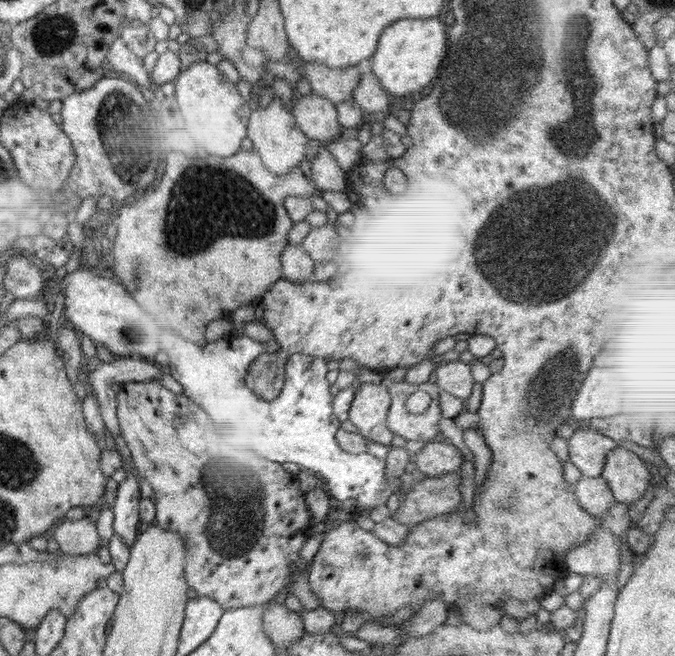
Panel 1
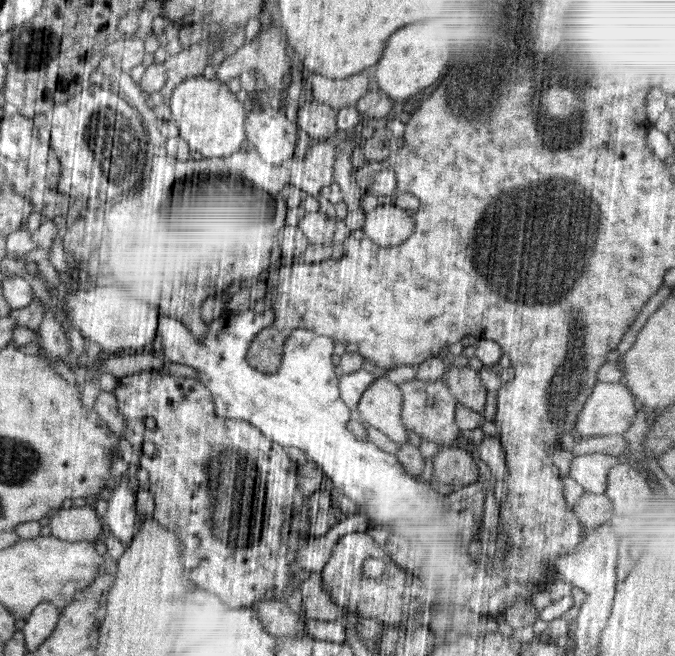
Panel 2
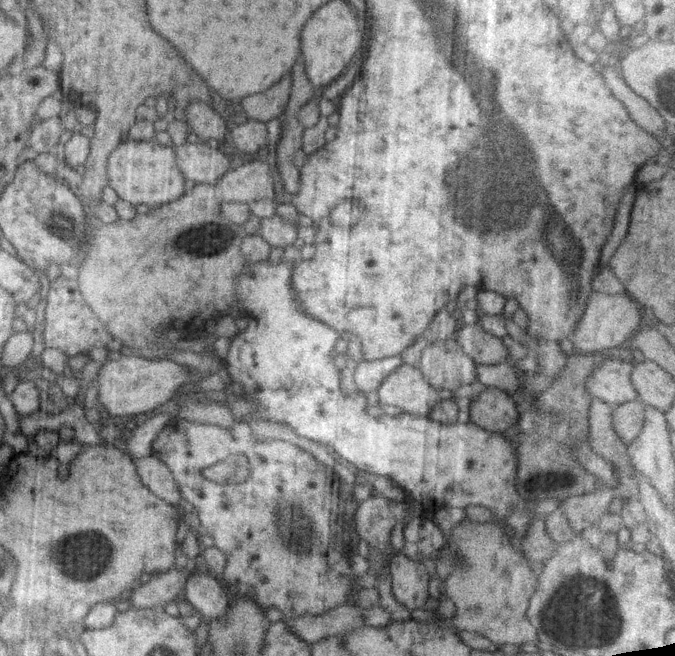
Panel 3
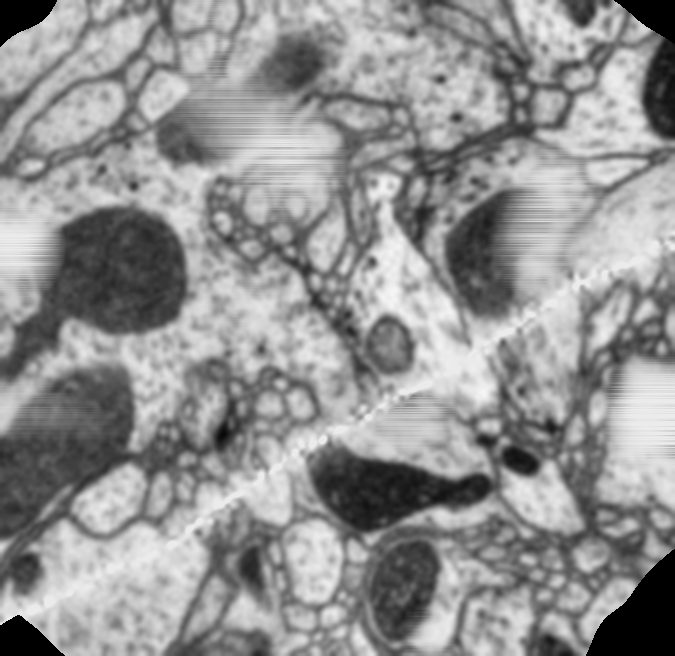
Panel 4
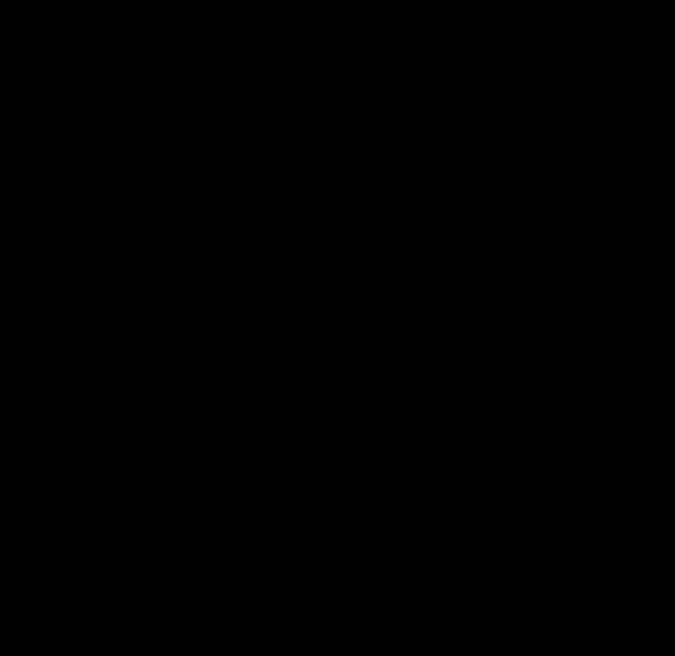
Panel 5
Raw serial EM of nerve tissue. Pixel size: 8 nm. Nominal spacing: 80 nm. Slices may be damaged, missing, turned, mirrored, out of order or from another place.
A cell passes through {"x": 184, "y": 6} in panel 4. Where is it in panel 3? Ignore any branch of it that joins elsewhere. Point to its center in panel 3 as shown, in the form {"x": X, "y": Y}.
{"x": 655, "y": 386}

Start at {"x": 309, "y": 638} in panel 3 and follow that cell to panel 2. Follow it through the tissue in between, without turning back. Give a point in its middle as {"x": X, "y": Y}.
{"x": 279, "y": 620}

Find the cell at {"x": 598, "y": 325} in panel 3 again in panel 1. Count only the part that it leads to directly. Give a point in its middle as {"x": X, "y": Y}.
{"x": 602, "y": 395}

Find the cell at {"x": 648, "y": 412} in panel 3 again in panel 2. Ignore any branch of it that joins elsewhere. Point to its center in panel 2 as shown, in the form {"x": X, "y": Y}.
{"x": 593, "y": 567}

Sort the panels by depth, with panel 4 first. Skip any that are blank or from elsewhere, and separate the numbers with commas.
4, 1, 2, 3

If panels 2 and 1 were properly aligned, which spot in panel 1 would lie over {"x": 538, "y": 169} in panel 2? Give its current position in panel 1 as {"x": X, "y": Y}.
{"x": 543, "y": 172}

